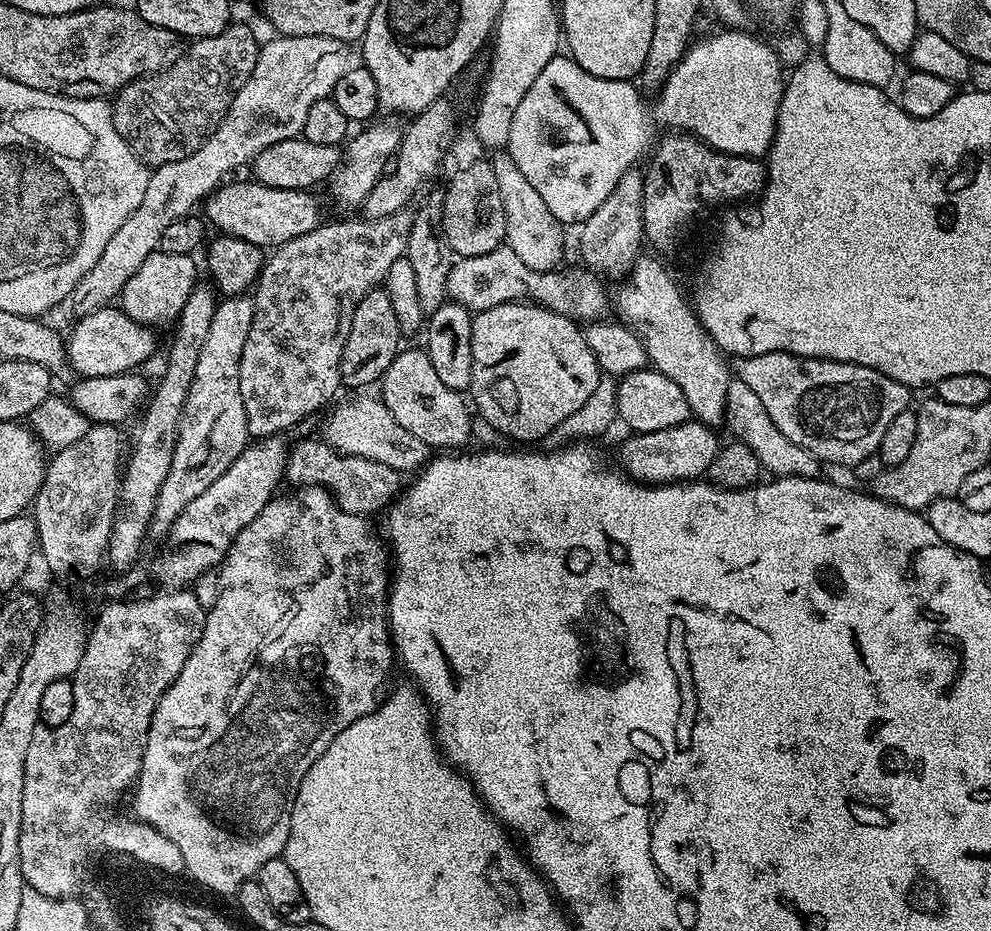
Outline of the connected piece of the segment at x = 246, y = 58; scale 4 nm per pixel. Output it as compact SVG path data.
M229 23L228 27L216 36L193 39L189 43L192 45L169 68L167 65L151 82L147 79L133 80L116 93L110 104L114 130L122 134L130 150L139 160L144 161L145 165L159 166L178 162L194 154L194 150L198 150L201 142L222 122L232 96L238 94L246 78L250 78L258 51L258 43L256 44L255 38L252 37L251 30L236 23Z

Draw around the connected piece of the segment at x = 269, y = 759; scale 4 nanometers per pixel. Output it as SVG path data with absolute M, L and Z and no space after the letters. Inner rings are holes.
M300 486L292 490L289 496L280 494L269 500L267 506L258 514L258 518L254 518L254 522L247 524L237 534L235 542L230 545L226 555L223 557L223 560L225 560L224 569L220 572L220 593L217 594L216 601L210 604L210 607L207 609L202 638L194 646L190 658L186 658L186 666L182 666L178 678L174 678L174 682L168 687L166 694L162 694L162 698L158 702L156 713L150 722L148 741L144 747L144 761L140 767L138 787L135 789L135 792L137 791L136 797L132 800L132 808L136 811L135 819L151 825L152 828L157 828L162 834L166 834L166 838L170 838L170 842L174 842L174 846L178 846L178 850L182 850L182 858L184 859L187 875L192 875L202 887L209 888L212 892L235 893L236 889L241 888L245 882L253 879L266 862L277 859L283 853L288 841L288 827L290 826L292 807L296 801L300 779L310 770L310 766L314 766L314 762L318 762L318 758L328 749L330 742L334 742L334 738L339 732L346 730L346 726L350 726L350 722L358 722L358 718L366 718L366 714L375 712L386 699L384 687L387 686L388 675L392 672L392 660L394 664L394 649L388 627L387 602L390 591L390 552L382 543L382 540L382 545L380 545L379 538L372 533L372 528L367 524L368 522L363 516L355 516L350 512L344 512L336 505L335 500L332 498L332 493L327 488L319 486Z

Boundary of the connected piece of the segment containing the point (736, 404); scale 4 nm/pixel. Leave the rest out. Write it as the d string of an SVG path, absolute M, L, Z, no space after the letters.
M735 378L732 379L728 387L726 426L736 435L733 437L739 443L749 444L754 450L760 467L765 473L772 472L768 474L773 477L819 477L821 475L821 460L814 454L810 454L810 450L802 450L802 446L790 442L790 438L786 438L786 434L782 434L782 430L778 430L778 426L774 426L774 422L770 419L770 414L766 414L766 406L762 406L762 401L758 398L758 394L754 394L754 390L750 390L750 386L746 386L746 382Z

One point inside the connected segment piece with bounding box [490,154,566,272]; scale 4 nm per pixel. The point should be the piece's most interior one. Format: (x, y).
(533, 233)

